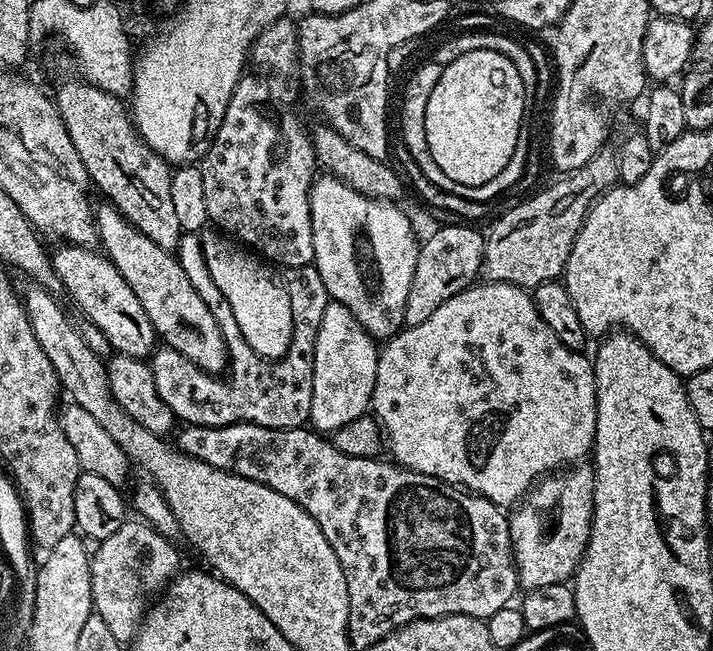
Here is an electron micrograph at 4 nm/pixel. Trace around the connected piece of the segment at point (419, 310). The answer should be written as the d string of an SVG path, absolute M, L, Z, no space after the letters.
M448 222L445 228L440 228L428 241L420 244L418 262L414 266L414 278L410 282L410 294L406 294L406 310L404 311L404 327L418 326L442 306L454 294L458 294L463 288L471 288L474 281L481 275L484 266L484 241L485 233L475 232L475 227L469 226L464 222Z

